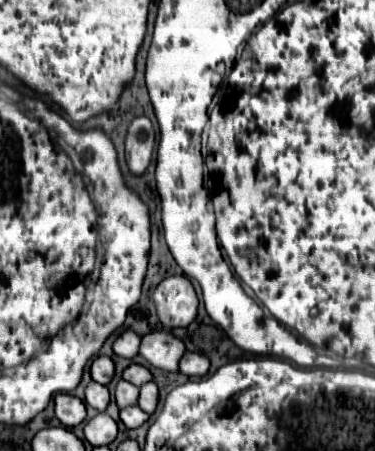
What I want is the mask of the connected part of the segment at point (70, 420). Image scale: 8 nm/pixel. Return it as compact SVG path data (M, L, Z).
M61 393L55 397L55 415L65 427L75 427L87 417L87 407L79 397Z

